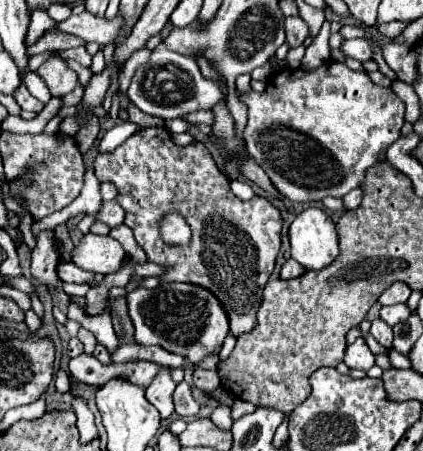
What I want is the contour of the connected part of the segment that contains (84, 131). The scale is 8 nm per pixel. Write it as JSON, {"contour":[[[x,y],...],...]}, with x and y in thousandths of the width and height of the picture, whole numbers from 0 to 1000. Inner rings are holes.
{"contour":[[[220,259],[177,302],[189,337],[199,344],[222,319],[236,290],[234,262]]]}

